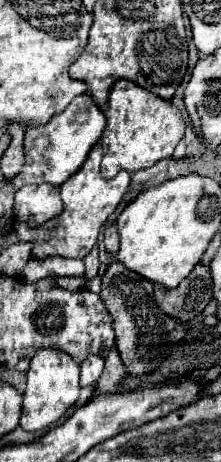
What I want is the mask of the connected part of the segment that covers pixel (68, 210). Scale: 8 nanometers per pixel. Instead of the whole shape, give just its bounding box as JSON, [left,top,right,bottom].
[16,144,130,258]

